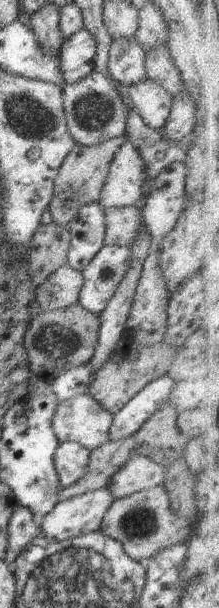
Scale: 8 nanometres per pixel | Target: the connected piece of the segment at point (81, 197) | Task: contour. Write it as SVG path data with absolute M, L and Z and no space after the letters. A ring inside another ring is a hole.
M123 134L117 139L103 141L101 145L95 145L95 147L75 144L55 177L53 199L48 205L53 222L63 229L69 229L68 225L77 217L79 207L99 202L101 190L105 185L107 173L109 173L109 165L113 161L115 153L127 142L128 137Z

